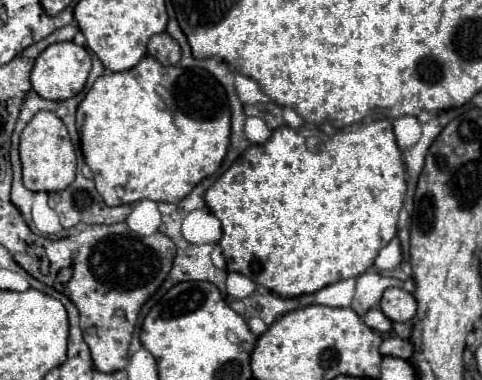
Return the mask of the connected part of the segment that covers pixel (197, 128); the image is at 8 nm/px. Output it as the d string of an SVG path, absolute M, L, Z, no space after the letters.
M144 56L132 70L102 74L79 104L76 125L84 160L108 206L134 204L144 198L180 202L198 182L220 168L230 146L230 104L224 86L202 68L190 68L188 72L182 66L162 66L154 56Z

